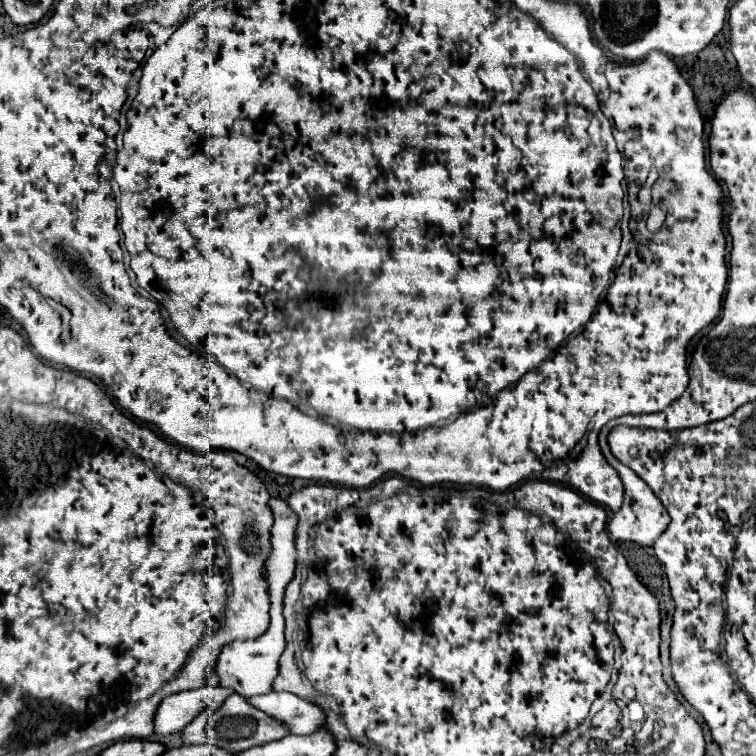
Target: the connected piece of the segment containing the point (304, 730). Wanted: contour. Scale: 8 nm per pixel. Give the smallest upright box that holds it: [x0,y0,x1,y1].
[248,691,324,735]

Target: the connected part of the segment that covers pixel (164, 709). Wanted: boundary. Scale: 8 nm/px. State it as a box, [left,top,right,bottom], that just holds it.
[154,685,232,735]

